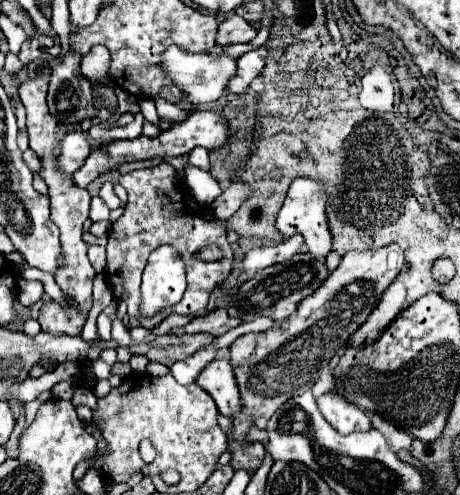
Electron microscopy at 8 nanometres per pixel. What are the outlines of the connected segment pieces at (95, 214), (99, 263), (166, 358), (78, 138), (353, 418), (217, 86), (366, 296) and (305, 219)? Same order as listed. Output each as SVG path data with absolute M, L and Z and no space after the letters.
M95 196L95 198L91 200L91 220L93 220L93 222L109 218L109 212L111 212L111 210L107 208L107 204L105 204L99 196Z
M91 245L88 248L87 256L95 272L105 272L106 268L106 249L103 246Z
M207 332L197 334L163 334L157 336L153 342L131 342L131 354L145 356L149 362L161 362L165 366L173 366L177 360L187 360L197 350L209 346L215 336Z
M71 130L61 142L61 154L57 156L57 170L61 170L63 174L73 174L75 168L79 168L87 156L89 156L89 142L81 132Z
M323 394L317 398L317 406L325 420L341 434L351 432L367 432L371 428L371 420L367 412L349 404L345 398L335 394Z
M175 44L165 48L161 54L161 70L187 94L189 102L193 104L191 110L195 110L199 104L215 102L225 90L229 80L233 78L237 70L237 60L229 54L213 54L213 52L185 52L183 48L177 48Z
M395 242L373 252L347 252L341 264L329 274L329 280L325 280L311 296L301 300L297 310L283 320L279 330L273 326L267 332L245 334L229 346L229 360L245 404L243 412L233 418L233 438L229 438L233 470L243 468L249 472L261 464L265 454L263 444L245 442L245 432L251 422L265 428L281 404L313 386L319 370L339 356L339 348L343 348L347 336L369 318L387 286L401 272L403 264L403 250Z
M295 178L287 190L285 202L279 208L277 216L275 216L275 228L285 236L293 236L293 234L303 234L305 238L305 248L311 256L323 260L329 252L331 252L331 232L329 232L329 222L325 216L325 200L327 200L327 192L325 192L325 184L321 180L315 178Z

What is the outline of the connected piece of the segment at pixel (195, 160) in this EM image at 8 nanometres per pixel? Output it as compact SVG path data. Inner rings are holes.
M195 148L189 156L189 164L201 168L201 170L209 170L211 164L209 164L209 152L205 148Z

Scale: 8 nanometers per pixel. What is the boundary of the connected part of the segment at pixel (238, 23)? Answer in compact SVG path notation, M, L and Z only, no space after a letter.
M231 16L219 24L217 44L243 44L251 42L257 36L257 30L251 22L245 22L241 16Z

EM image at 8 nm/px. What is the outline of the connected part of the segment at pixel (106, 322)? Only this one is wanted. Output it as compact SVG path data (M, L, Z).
M103 312L99 315L99 322L97 324L98 334L104 340L111 339L112 322Z

